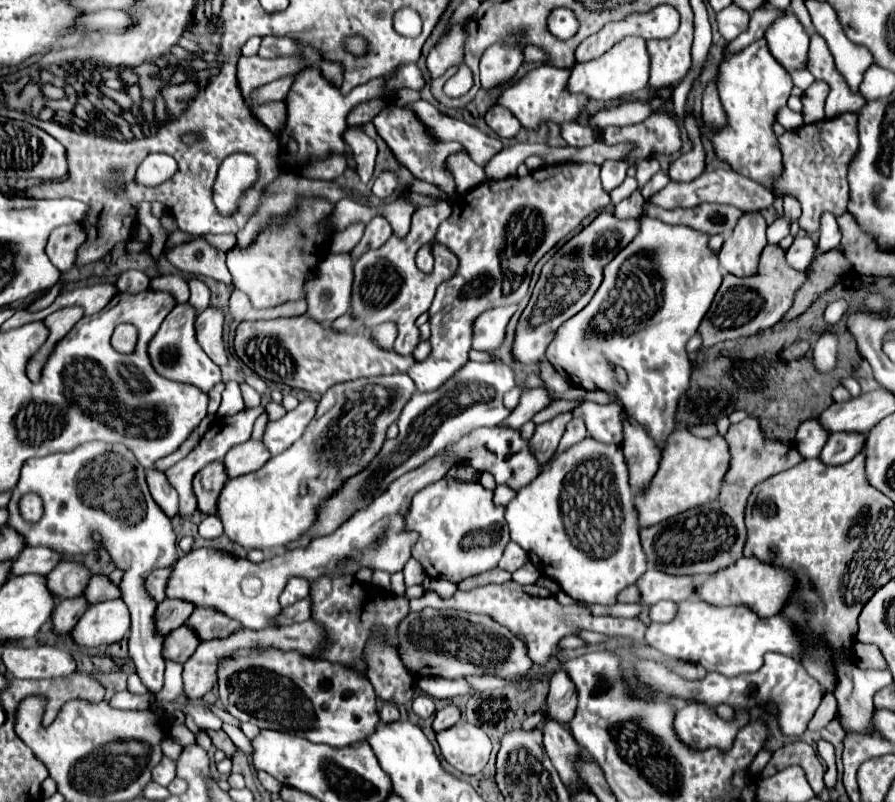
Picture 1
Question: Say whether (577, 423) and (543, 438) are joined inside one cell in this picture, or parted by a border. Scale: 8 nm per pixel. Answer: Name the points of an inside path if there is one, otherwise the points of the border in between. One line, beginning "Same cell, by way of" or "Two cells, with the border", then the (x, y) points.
Two cells, with the border (553, 457), (554, 451), (558, 448), (559, 442), (561, 441), (563, 434), (565, 433), (567, 424), (574, 417)

